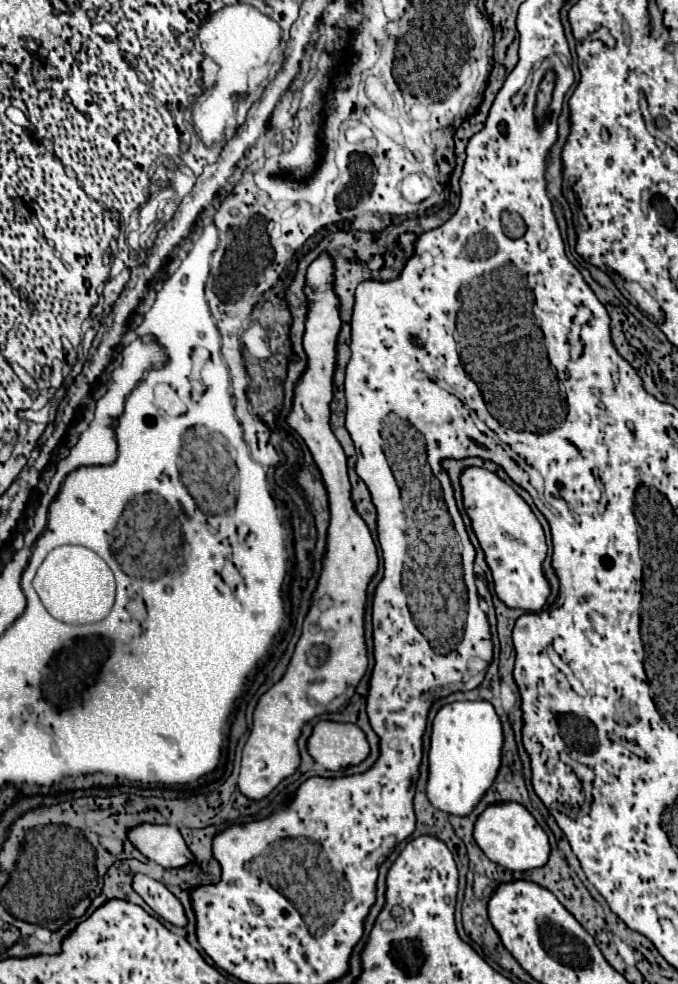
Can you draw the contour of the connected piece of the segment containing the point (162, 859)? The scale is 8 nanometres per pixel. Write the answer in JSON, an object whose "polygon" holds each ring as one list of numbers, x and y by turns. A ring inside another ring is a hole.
{"polygon":[[144,823,134,827,128,837,144,857,164,869,178,869,196,861,176,827]]}

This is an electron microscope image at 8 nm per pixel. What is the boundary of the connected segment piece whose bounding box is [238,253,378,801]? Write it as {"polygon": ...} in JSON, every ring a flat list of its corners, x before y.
{"polygon":[[322,253,310,265,306,277,304,293,308,293,310,309,306,319,304,351,308,355,308,369,294,389,294,405,292,413,288,415,288,425,306,441,328,489,332,513,328,527,328,547,318,589,314,593,314,601,306,615,302,637,296,645,288,671,268,693,260,697,254,711,254,725,242,751,242,767,238,777,238,789,250,801,268,797,280,781,298,771,298,737,302,733,302,727,314,717,346,709,356,691,356,685,362,681,368,669,362,617,366,605,366,587,376,573,378,555,368,525,362,521,352,505,346,455,328,425,332,377,336,363,336,339,340,333,338,297,332,291,332,281,332,259]]}

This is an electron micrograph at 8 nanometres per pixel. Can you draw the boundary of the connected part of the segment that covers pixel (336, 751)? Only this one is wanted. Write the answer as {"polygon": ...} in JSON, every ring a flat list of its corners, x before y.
{"polygon":[[320,721,310,739,308,753,328,771,360,765,370,755,370,745,358,725]]}

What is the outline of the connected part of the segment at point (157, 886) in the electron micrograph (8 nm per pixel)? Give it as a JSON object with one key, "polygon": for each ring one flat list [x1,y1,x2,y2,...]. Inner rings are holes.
{"polygon":[[136,875,134,889,162,919,166,919,168,923,172,923,176,927,188,925,188,917,186,917,182,903,178,901,178,897,174,897,166,889,164,883,160,883,148,875]]}

